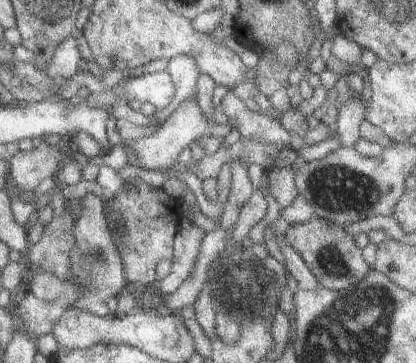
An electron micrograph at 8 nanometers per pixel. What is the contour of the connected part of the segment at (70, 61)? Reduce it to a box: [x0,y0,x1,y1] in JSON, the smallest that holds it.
[47,35,81,81]

